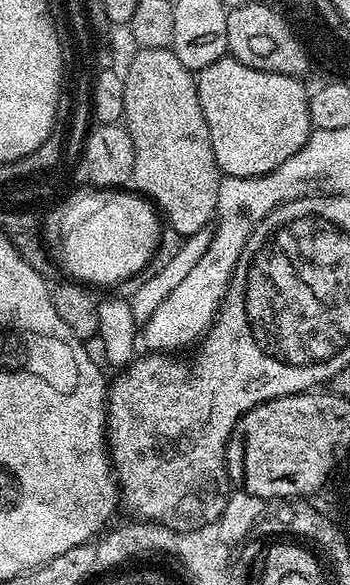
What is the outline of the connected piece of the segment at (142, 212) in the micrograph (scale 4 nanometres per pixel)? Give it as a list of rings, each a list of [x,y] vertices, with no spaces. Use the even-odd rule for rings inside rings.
[[[117,189],[113,195],[87,195],[87,199],[75,203],[75,211],[71,211],[65,266],[71,268],[76,281],[84,285],[96,283],[99,287],[114,288],[143,270],[159,245],[160,234],[160,216],[142,194]]]

